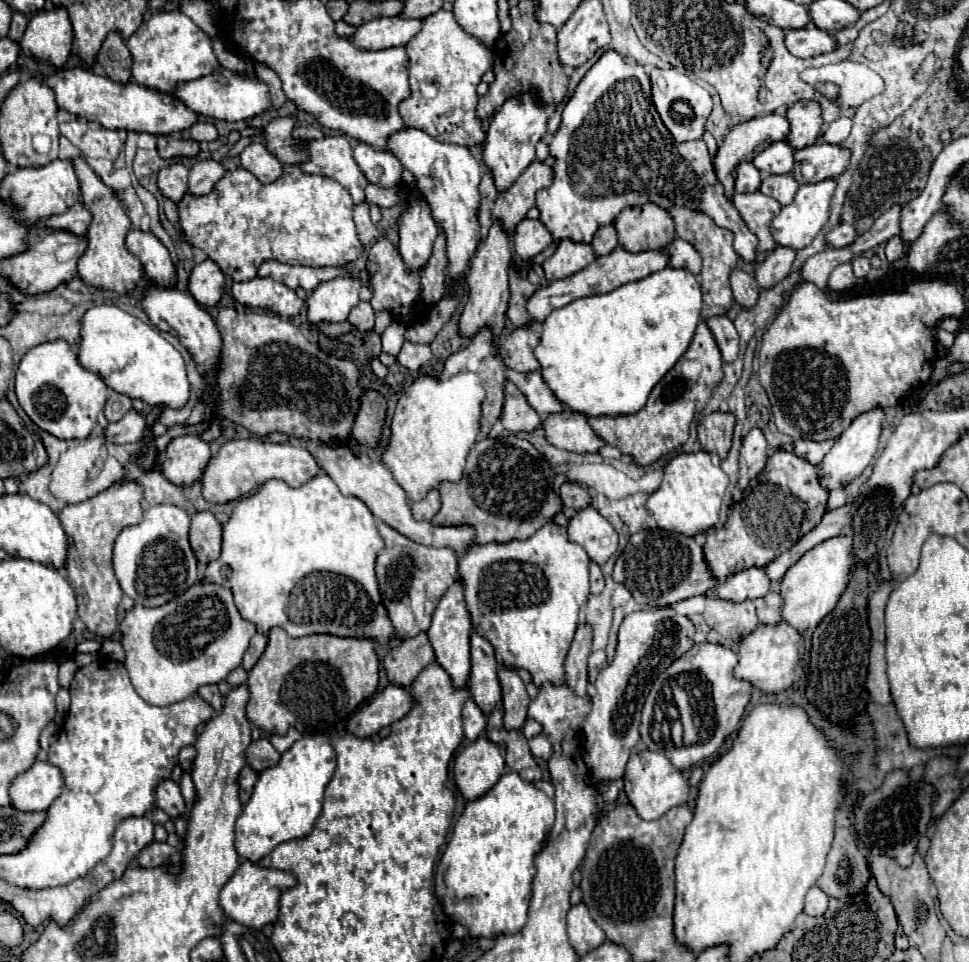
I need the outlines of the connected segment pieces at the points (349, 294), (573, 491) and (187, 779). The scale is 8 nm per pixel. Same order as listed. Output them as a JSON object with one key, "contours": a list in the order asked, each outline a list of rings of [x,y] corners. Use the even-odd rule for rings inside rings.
{"contours":[[[[335,277],[321,283],[307,299],[307,315],[311,323],[339,323],[359,305],[361,281],[351,277]]],[[[571,481],[561,485],[559,495],[561,495],[561,501],[563,501],[565,507],[571,507],[571,509],[577,509],[577,511],[589,507],[589,503],[591,503],[591,497],[589,497],[587,489],[577,485],[577,483],[571,483]]],[[[184,772],[181,780],[179,781],[179,786],[187,806],[188,804],[192,805],[195,800],[196,791],[189,773]]]]}

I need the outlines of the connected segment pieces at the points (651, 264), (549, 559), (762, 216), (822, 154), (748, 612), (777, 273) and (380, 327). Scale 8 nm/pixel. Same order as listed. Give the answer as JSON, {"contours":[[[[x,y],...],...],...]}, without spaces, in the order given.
{"contours":[[[[617,245],[609,255],[605,257],[597,257],[591,265],[587,265],[585,269],[565,277],[565,279],[557,279],[551,281],[547,287],[539,289],[539,293],[535,293],[535,297],[531,297],[531,301],[527,301],[527,309],[531,309],[531,319],[533,323],[545,321],[545,317],[559,307],[569,305],[575,299],[587,297],[587,295],[597,295],[597,293],[609,293],[629,281],[637,281],[643,279],[659,269],[665,269],[669,263],[669,255],[665,253],[665,249],[651,249],[651,251],[639,251],[639,253],[631,253],[627,249],[623,249],[621,245]]],[[[547,523],[543,525],[533,537],[525,539],[525,541],[509,541],[509,543],[487,543],[487,545],[477,545],[475,549],[471,549],[471,553],[467,553],[467,557],[461,557],[461,563],[459,563],[459,577],[461,581],[465,583],[465,601],[467,601],[467,609],[471,613],[471,619],[473,619],[473,627],[483,633],[483,637],[487,637],[493,645],[495,645],[495,653],[497,653],[497,661],[501,665],[505,665],[507,669],[509,667],[521,667],[521,669],[527,669],[533,677],[533,683],[539,687],[543,681],[551,681],[555,685],[561,685],[563,679],[565,679],[565,671],[563,671],[563,659],[569,651],[569,645],[573,641],[573,635],[575,635],[575,629],[579,625],[579,607],[587,603],[587,597],[589,597],[589,557],[585,553],[585,549],[573,541],[569,541],[567,537],[567,527],[563,525],[555,525],[555,523]]],[[[755,191],[755,193],[735,193],[733,205],[741,213],[749,229],[759,237],[759,251],[761,253],[773,251],[777,243],[771,237],[769,225],[773,217],[777,217],[781,211],[779,201],[769,195],[763,195],[761,191]]],[[[815,143],[813,147],[799,149],[795,153],[795,179],[803,183],[801,163],[811,163],[815,167],[815,175],[811,181],[823,181],[823,177],[839,177],[849,167],[851,151],[831,143]]],[[[713,591],[705,593],[703,597],[705,597],[703,619],[707,621],[711,629],[715,629],[725,639],[741,641],[751,631],[755,631],[755,627],[759,625],[755,617],[753,601],[747,599],[741,603],[733,603],[733,601],[715,597]]],[[[777,247],[765,261],[757,265],[755,279],[761,289],[773,287],[777,281],[785,279],[791,271],[791,265],[795,261],[795,249],[791,247]]],[[[380,311],[376,313],[375,331],[382,335],[385,329],[391,324],[393,318],[387,311]]]]}

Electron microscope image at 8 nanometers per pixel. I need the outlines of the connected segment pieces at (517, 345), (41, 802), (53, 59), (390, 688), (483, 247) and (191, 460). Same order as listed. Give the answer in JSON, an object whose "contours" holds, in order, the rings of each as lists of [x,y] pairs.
{"contours":[[[[531,327],[515,329],[501,343],[501,353],[507,357],[507,367],[519,373],[533,373],[539,369],[539,361],[533,351],[539,345],[539,335]]],[[[35,761],[27,773],[13,781],[9,793],[17,809],[45,811],[63,793],[63,775],[49,761]]],[[[65,7],[39,11],[29,19],[21,49],[41,61],[53,63],[63,69],[73,47],[73,27]]],[[[389,683],[375,699],[363,705],[351,719],[347,729],[359,737],[371,737],[381,727],[403,719],[415,705],[415,697],[405,685]]],[[[495,221],[489,229],[487,239],[481,241],[475,257],[471,259],[471,265],[465,277],[465,283],[469,287],[469,299],[459,321],[459,329],[463,337],[473,337],[481,327],[491,327],[499,339],[505,325],[505,311],[507,311],[507,301],[509,301],[507,271],[509,271],[511,257],[513,257],[513,249],[509,241],[509,231],[503,229],[501,221]]],[[[197,435],[175,437],[163,455],[163,475],[177,487],[197,483],[211,459],[211,449]]]]}

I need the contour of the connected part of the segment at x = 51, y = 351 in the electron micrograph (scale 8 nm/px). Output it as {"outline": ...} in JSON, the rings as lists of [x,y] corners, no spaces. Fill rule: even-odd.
{"outline":[[[55,339],[43,345],[37,345],[25,353],[17,367],[15,375],[15,393],[19,399],[19,405],[29,415],[29,419],[43,431],[59,437],[59,439],[87,439],[91,429],[97,423],[97,415],[103,411],[105,401],[111,393],[111,389],[103,383],[103,379],[89,369],[85,369],[79,363],[77,353],[71,349],[71,345],[65,339]]]}

